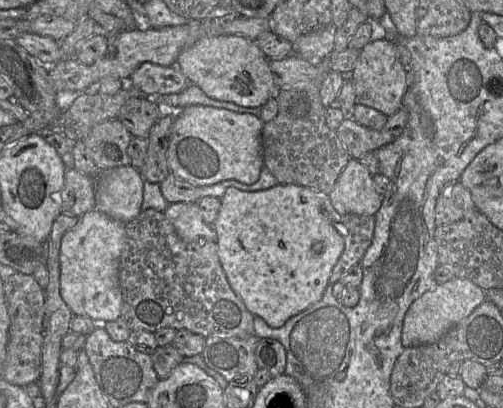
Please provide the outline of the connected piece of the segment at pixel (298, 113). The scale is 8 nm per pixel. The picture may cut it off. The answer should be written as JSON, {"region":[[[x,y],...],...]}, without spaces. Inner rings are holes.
{"region":[[[330,54],[317,63],[319,74],[313,80],[279,88],[276,97],[278,113],[263,125],[263,163],[279,184],[306,186],[329,194],[351,159],[337,132],[327,126],[326,108],[320,97],[321,84],[331,71],[331,57]]]}

